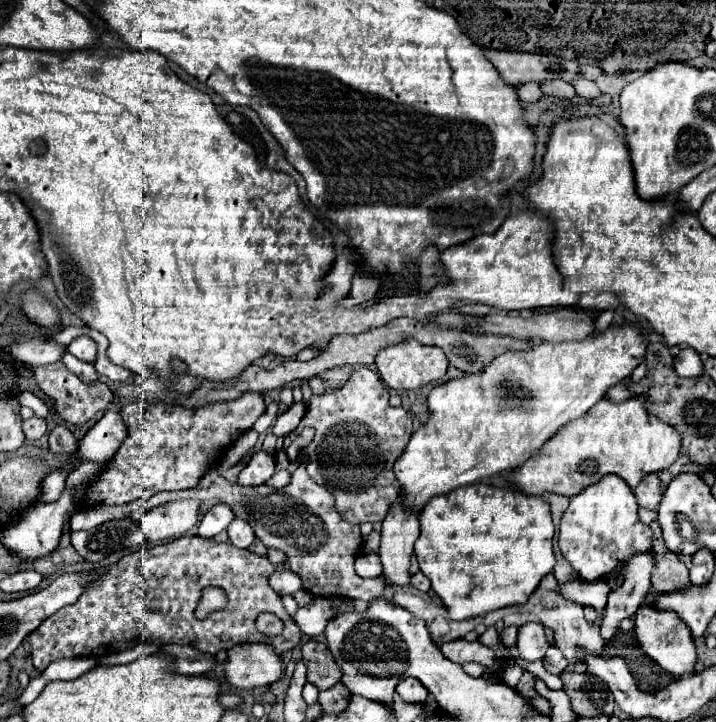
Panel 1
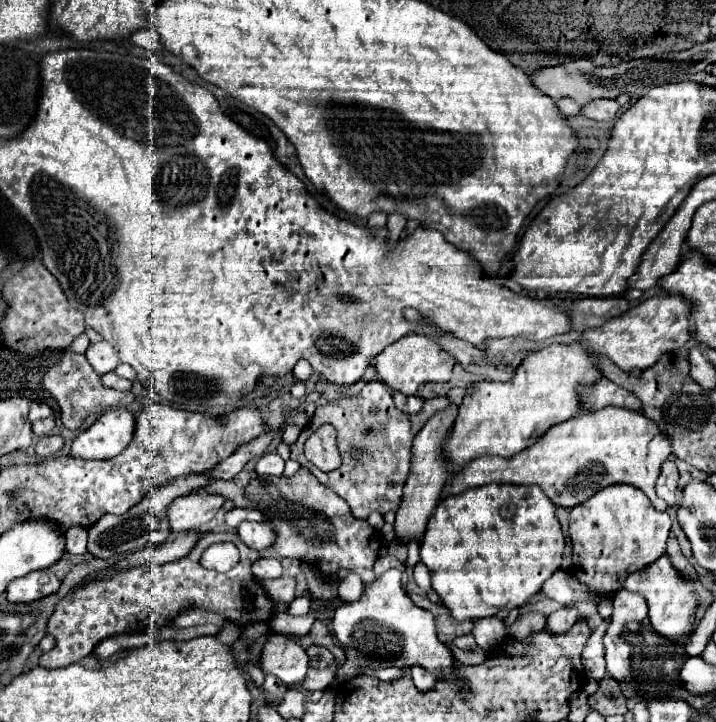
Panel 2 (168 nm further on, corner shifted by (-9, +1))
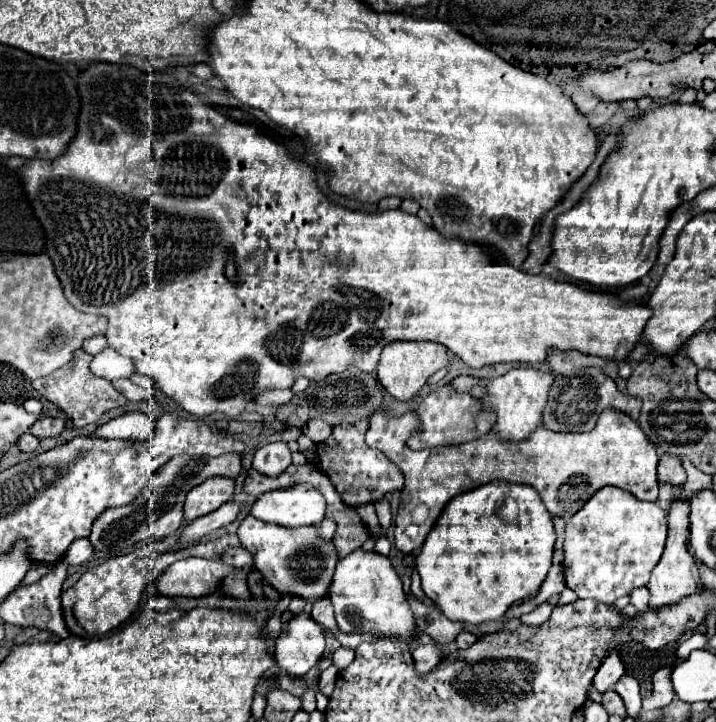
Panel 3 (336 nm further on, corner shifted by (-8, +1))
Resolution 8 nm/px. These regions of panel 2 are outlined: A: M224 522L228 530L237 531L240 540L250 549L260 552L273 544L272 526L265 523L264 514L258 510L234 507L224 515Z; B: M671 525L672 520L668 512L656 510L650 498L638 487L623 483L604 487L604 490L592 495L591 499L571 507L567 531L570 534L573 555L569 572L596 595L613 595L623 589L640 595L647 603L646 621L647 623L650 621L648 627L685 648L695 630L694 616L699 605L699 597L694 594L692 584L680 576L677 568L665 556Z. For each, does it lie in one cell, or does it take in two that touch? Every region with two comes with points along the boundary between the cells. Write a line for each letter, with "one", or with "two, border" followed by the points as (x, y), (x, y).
A: two, border (264, 522), (244, 520), (235, 530)
B: two, border (664, 555), (662, 554), (645, 567), (631, 572), (623, 581), (624, 588)

